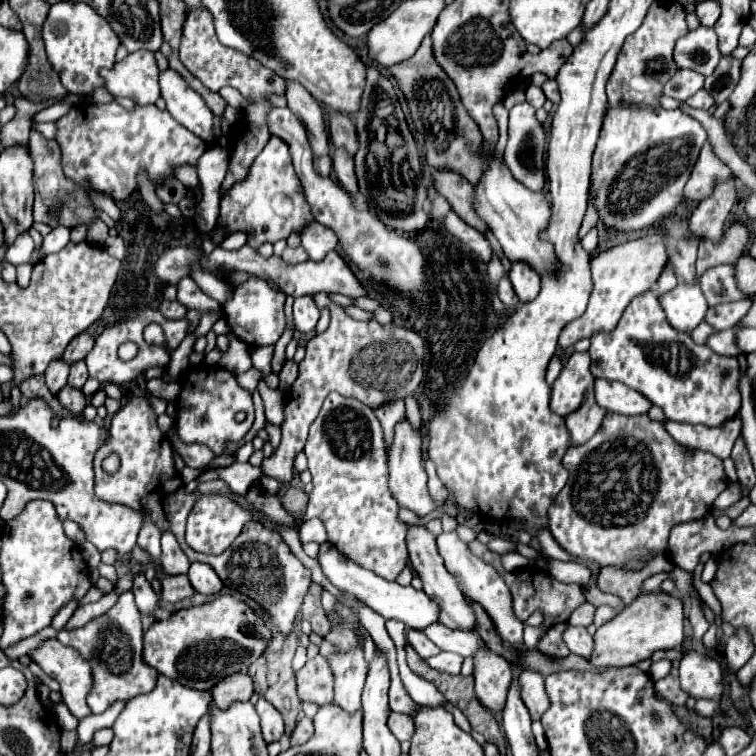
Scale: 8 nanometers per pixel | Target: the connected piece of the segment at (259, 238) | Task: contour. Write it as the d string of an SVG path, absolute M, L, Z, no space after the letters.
M272 136L264 150L258 154L256 162L250 168L250 174L244 182L234 184L230 192L220 200L222 214L218 218L218 226L226 226L228 232L242 230L250 234L248 244L252 248L260 248L264 242L276 242L280 238L288 238L290 232L302 232L306 222L314 222L310 208L306 206L300 180L294 172L290 148L284 140Z

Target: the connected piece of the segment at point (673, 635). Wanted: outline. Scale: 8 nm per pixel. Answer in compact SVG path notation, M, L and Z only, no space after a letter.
M648 592L636 596L610 622L606 622L596 630L594 650L588 662L596 668L624 668L648 660L656 650L678 648L682 640L684 640L682 600L664 592Z

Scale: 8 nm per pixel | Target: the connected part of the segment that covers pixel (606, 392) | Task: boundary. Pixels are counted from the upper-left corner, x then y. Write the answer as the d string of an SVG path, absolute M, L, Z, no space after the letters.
M596 380L596 402L616 414L648 414L652 408L650 400L644 394L638 394L636 390L630 390L622 382L610 382L610 380Z

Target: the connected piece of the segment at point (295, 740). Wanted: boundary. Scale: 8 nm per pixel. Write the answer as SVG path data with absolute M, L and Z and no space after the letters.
M304 716L304 718L296 724L296 728L294 728L294 732L292 732L292 736L290 736L290 744L296 746L296 744L308 742L308 738L312 736L312 732L314 732L312 718L306 718L306 716Z

